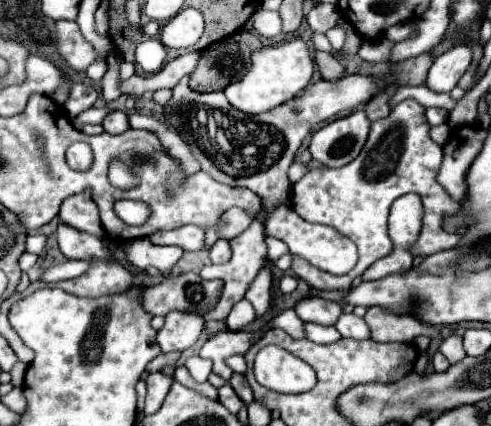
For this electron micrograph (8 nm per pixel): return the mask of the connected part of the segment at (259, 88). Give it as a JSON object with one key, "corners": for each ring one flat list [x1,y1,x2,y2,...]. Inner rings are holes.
{"corners":[[292,38,274,46,264,46,254,50,250,54,250,68,246,70,242,80,228,84,224,88,224,94,234,108,250,114,260,114,298,96,308,86,312,78,312,70,314,70,314,60,310,48,300,38]]}

